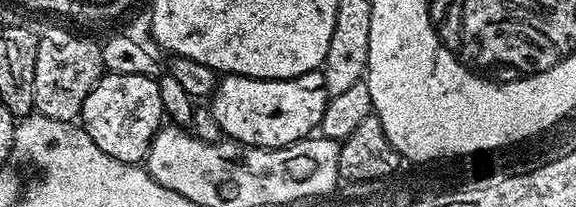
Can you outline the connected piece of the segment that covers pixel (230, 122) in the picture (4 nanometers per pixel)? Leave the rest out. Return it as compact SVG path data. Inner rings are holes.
M323 71L307 72L289 80L259 80L253 76L225 75L210 97L210 109L223 135L240 144L255 148L285 148L299 140L307 140L319 129L322 114L330 97L324 85Z

